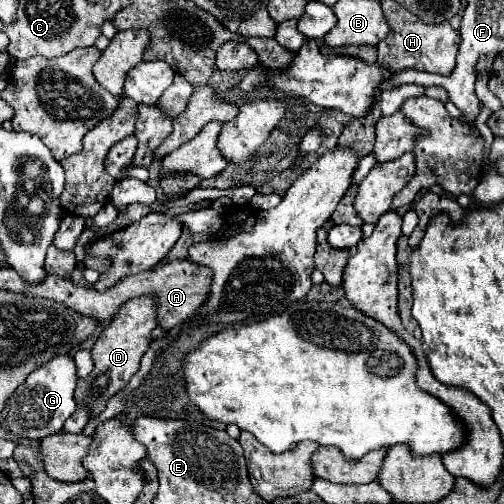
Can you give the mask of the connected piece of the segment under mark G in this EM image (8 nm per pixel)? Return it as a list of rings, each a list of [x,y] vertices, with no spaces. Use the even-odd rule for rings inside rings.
[[[56,356],[52,362],[44,364],[42,368],[34,370],[26,382],[16,388],[16,392],[8,400],[8,416],[6,428],[16,438],[32,438],[42,440],[50,434],[58,434],[76,410],[74,402],[74,388],[76,388],[76,364],[70,356]]]

